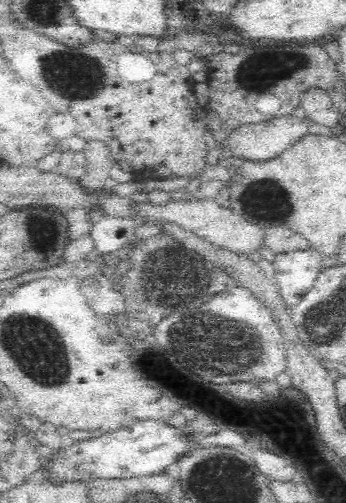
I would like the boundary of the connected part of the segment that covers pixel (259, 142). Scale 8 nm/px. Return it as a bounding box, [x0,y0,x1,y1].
[229,115,306,162]

